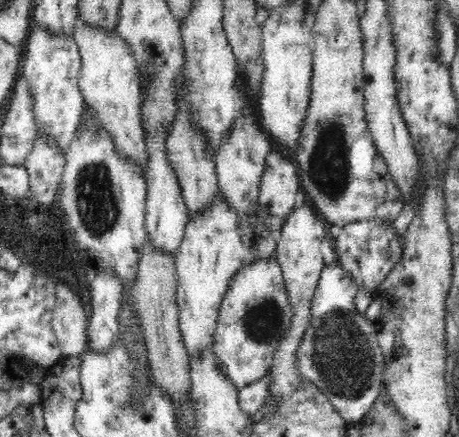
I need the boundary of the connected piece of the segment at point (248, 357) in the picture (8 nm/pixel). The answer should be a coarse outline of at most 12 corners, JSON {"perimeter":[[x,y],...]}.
{"perimeter":[[275,255],[234,273],[212,342],[240,390],[269,372],[292,313]]}

